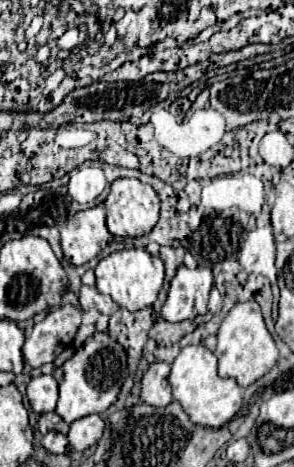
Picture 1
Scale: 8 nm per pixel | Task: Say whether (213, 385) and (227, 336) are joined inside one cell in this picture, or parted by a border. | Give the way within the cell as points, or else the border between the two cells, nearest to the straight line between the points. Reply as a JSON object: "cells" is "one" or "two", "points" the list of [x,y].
{"cells":"two","points":[[214,352],[218,360],[219,376],[224,379],[232,378],[240,387],[242,387],[242,389],[246,391]]}

